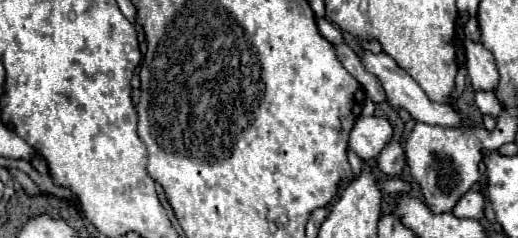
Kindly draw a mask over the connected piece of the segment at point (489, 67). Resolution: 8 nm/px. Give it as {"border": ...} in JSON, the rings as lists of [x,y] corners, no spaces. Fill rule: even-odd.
{"border":[[[465,38],[465,54],[467,54],[467,74],[475,90],[495,90],[499,84],[499,74],[495,72],[495,60],[481,42],[473,42]]]}

